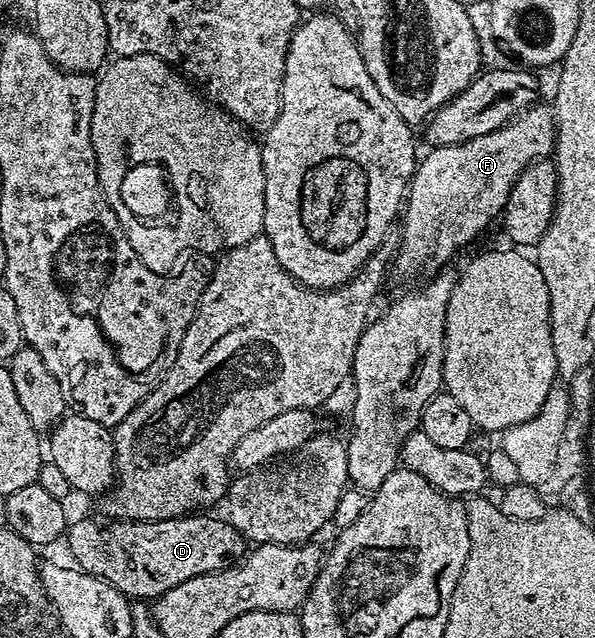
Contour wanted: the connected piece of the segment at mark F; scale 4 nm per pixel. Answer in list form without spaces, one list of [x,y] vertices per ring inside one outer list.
[[[540,107],[526,109],[521,116],[490,134],[482,134],[454,146],[432,148],[425,156],[423,153],[419,157],[402,208],[404,229],[400,232],[400,249],[397,247],[394,252],[395,275],[396,272],[400,276],[420,276],[423,272],[439,273],[443,264],[448,264],[455,258],[459,248],[478,239],[487,230],[488,223],[503,213],[513,188],[528,165],[547,160],[553,155],[556,146],[556,118],[551,107]]]

